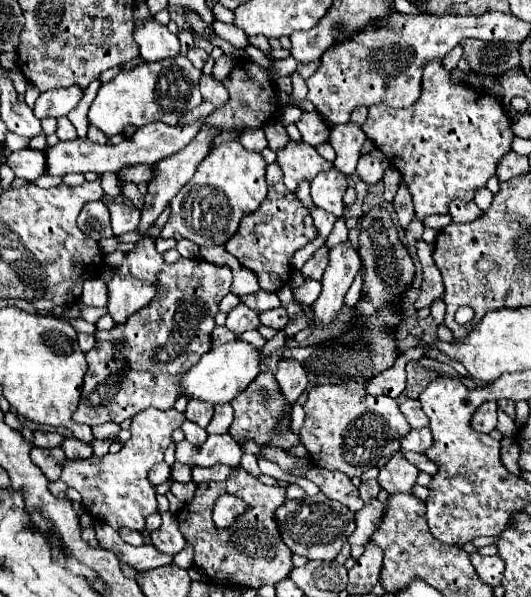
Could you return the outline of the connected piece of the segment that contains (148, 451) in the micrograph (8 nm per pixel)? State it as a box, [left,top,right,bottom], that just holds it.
[62,408,186,530]

